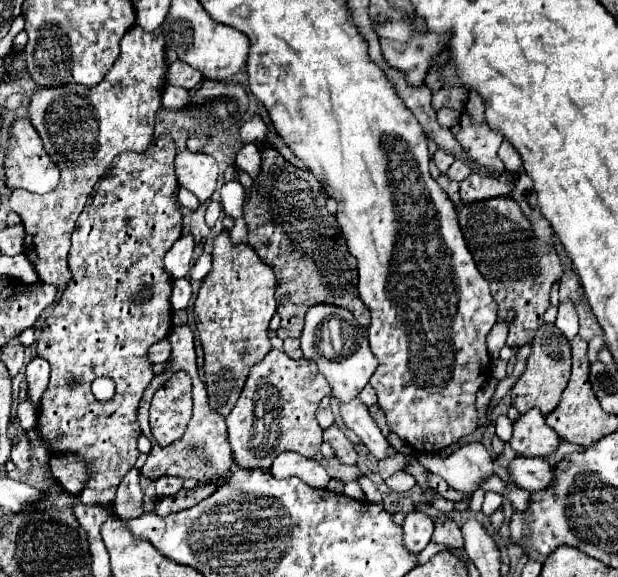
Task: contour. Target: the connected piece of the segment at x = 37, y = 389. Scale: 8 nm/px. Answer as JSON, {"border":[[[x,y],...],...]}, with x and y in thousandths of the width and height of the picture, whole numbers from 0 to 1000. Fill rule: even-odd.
{"border":[[[57,617],[44,631],[44,638],[40,638],[40,655],[44,655],[44,683],[47,683],[47,693],[50,693],[53,707],[63,711],[66,686],[76,676],[76,666],[79,666],[79,631],[76,631],[76,624]]]}

